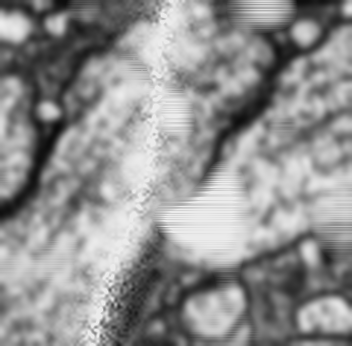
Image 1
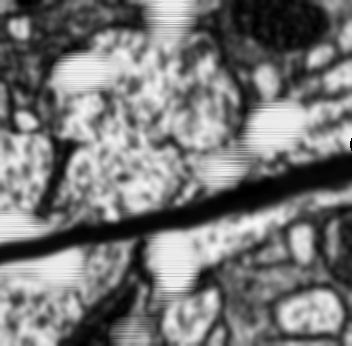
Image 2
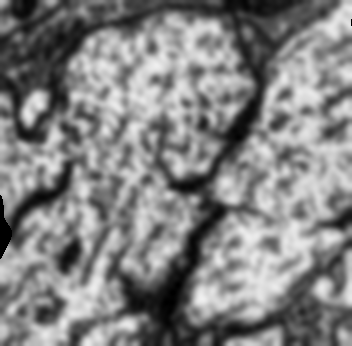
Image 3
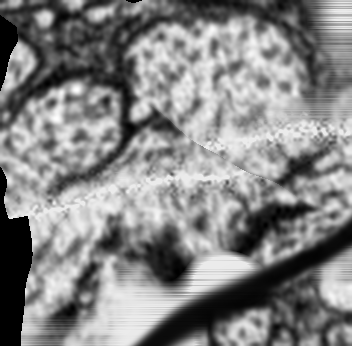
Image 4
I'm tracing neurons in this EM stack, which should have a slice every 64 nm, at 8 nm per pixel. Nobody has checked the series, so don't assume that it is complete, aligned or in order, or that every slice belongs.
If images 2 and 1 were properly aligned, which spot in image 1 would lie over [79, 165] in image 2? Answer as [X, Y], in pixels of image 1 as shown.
[70, 141]

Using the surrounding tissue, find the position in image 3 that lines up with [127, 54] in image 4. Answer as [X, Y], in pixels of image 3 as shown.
[62, 67]

